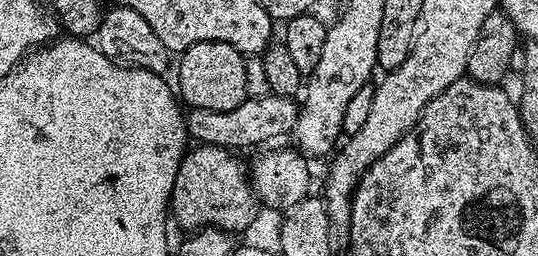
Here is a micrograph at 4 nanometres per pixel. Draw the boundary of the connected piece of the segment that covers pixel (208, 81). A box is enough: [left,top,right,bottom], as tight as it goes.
[176,42,248,112]

